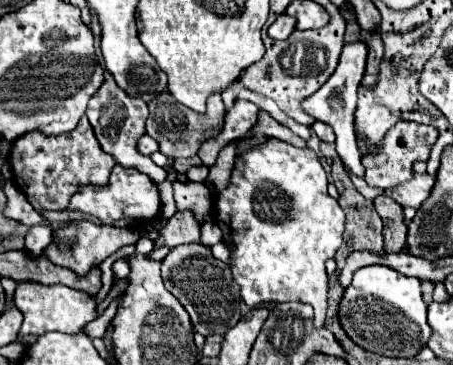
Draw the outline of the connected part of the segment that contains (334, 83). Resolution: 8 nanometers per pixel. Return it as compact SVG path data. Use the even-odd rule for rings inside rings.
M353 42L353 44L345 44L341 58L339 58L339 66L337 70L331 74L331 78L313 94L307 96L305 102L301 104L301 108L313 116L315 120L321 120L325 124L329 124L337 136L337 154L341 158L341 162L345 164L345 168L355 174L355 176L363 176L363 164L361 164L361 152L357 148L357 138L355 138L355 130L353 130L353 114L357 108L357 90L365 72L365 58L367 58L367 46L365 42Z

